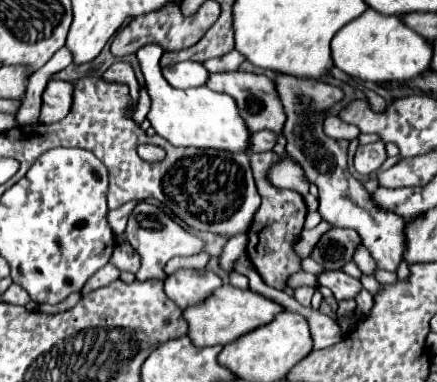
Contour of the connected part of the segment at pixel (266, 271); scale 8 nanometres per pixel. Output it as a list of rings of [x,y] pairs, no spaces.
[[[265,151],[265,153],[251,153],[249,159],[251,159],[253,177],[255,177],[263,203],[261,203],[259,211],[253,215],[253,223],[247,231],[247,237],[249,237],[247,257],[251,259],[257,273],[261,275],[261,279],[267,285],[271,285],[275,289],[285,289],[285,279],[291,273],[299,271],[299,257],[293,251],[293,243],[299,239],[299,233],[303,229],[307,205],[295,189],[281,189],[281,187],[271,185],[267,175],[269,175],[271,167],[283,159],[281,155],[277,155],[275,151]]]

